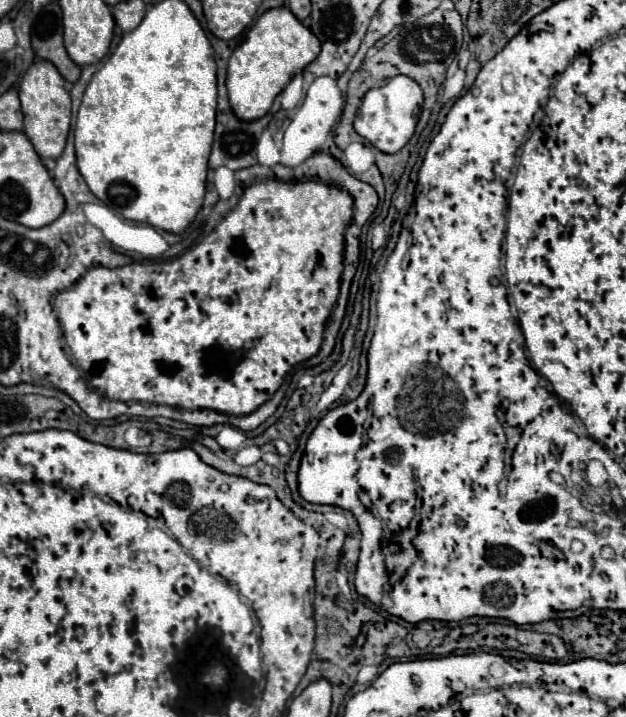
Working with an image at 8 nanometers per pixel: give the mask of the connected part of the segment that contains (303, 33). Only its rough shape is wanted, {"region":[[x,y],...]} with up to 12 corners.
{"region":[[289,7],[265,11],[233,51],[229,101],[263,117],[319,39]]}

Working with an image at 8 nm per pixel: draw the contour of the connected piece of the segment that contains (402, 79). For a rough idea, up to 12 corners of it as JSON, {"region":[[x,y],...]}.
{"region":[[397,75],[367,91],[355,131],[379,151],[411,139],[421,87]]}

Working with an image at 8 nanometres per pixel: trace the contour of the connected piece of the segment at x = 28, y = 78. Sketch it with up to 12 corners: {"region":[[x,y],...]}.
{"region":[[53,63],[19,85],[25,135],[41,159],[63,153],[71,97]]}

